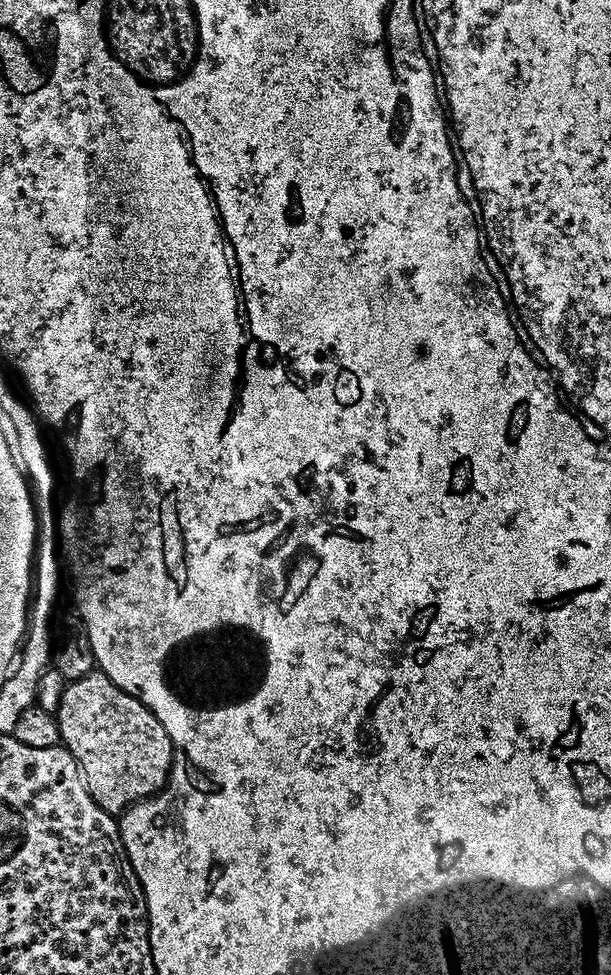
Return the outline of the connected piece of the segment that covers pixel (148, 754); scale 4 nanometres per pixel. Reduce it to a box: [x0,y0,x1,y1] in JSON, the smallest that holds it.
[56,670,174,814]

